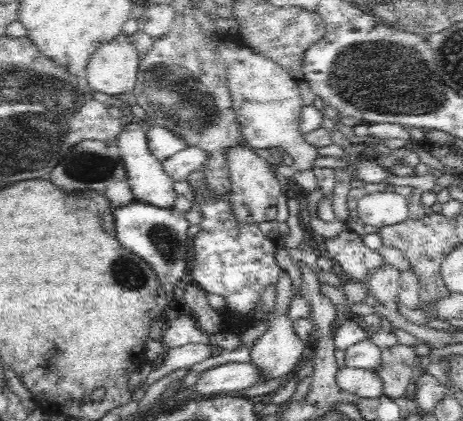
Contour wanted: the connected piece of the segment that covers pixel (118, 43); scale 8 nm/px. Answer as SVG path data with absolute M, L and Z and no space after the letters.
M122 34L98 45L88 60L86 78L93 92L120 95L135 88L139 63L136 48Z

